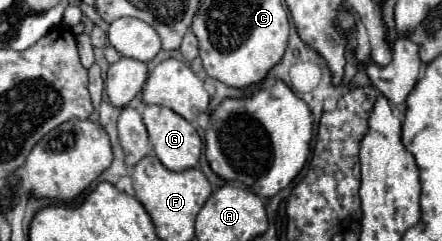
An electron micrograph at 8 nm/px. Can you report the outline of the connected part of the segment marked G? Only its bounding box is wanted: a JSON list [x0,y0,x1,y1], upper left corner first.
[143,106,204,172]

